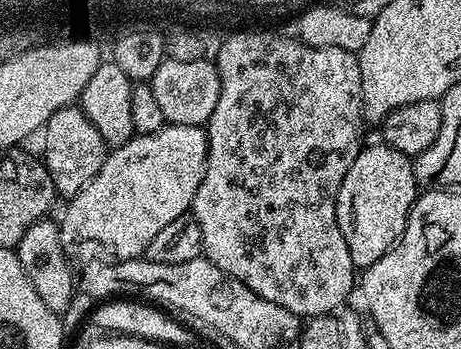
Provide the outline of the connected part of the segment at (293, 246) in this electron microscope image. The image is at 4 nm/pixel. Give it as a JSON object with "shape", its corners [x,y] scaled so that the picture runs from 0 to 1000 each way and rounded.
{"shape":[[[503,95],[479,123],[477,143],[471,146],[469,163],[464,160],[477,258],[473,295],[466,298],[464,324],[456,330],[447,361],[447,490],[438,501],[438,519],[430,524],[430,559],[421,559],[412,616],[425,630],[430,650],[438,650],[440,734],[449,736],[456,754],[464,754],[464,765],[534,811],[534,822],[568,845],[568,857],[586,857],[586,868],[620,880],[620,891],[629,891],[640,908],[666,914],[709,897],[727,900],[740,883],[735,874],[761,845],[764,828],[768,840],[768,819],[777,805],[777,774],[759,742],[759,708],[751,708],[751,685],[733,650],[729,573],[742,536],[742,513],[751,513],[751,490],[759,490],[759,467],[768,467],[768,456],[777,456],[781,441],[781,390],[790,381],[794,350],[779,160],[742,135],[681,135],[640,103],[633,106],[614,106],[607,95]]]}

